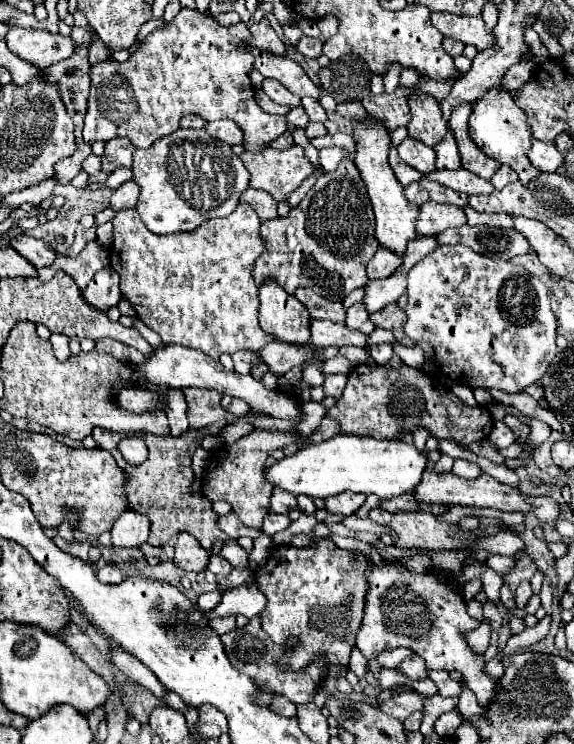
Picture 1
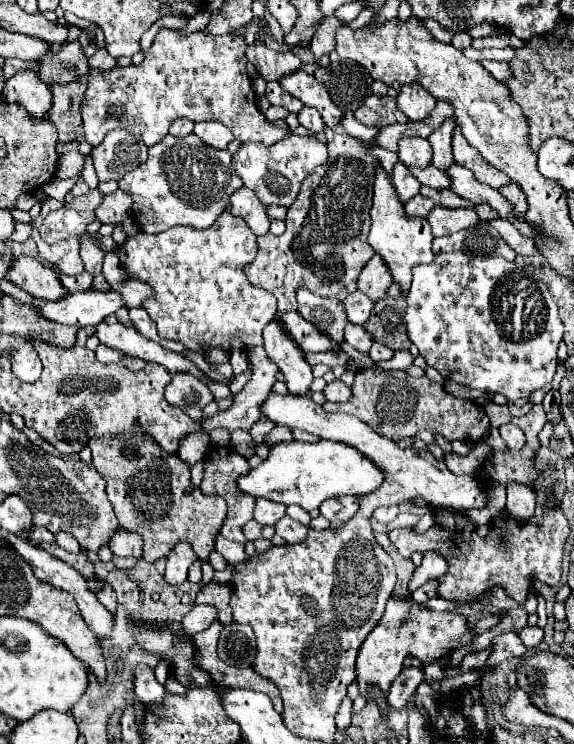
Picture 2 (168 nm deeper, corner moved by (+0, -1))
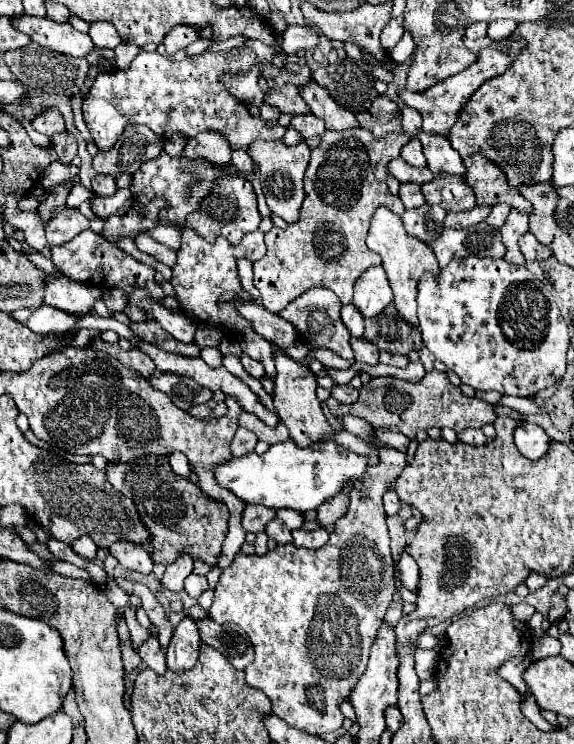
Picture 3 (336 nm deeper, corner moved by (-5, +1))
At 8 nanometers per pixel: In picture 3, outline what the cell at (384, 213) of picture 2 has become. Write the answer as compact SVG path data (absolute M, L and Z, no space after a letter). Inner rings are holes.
M380 206L376 210L366 244L372 252L382 256L382 266L388 274L388 280L390 280L390 286L392 286L392 292L394 292L394 304L396 304L398 312L404 316L406 322L416 326L418 324L418 318L416 318L416 294L418 294L416 286L418 286L418 280L420 280L422 272L440 272L438 260L436 260L430 244L426 244L426 242L422 242L414 236L408 236L404 226L402 226L400 216L394 214L386 206Z

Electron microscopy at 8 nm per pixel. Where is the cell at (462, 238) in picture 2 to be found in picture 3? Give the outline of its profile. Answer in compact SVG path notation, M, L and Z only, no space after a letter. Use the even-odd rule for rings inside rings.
M480 222L470 228L444 230L432 244L432 250L438 258L440 268L444 268L454 258L466 256L490 256L504 258L506 246L502 242L500 230L490 228L486 222Z

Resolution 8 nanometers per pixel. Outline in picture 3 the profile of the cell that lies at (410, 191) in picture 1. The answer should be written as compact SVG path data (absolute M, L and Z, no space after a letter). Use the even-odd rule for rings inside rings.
M424 204L422 208L406 210L402 214L402 222L410 236L426 240L426 244L432 244L434 236L438 236L438 232L444 230L444 216L446 216L444 208ZM430 224L434 224L432 230L430 230Z

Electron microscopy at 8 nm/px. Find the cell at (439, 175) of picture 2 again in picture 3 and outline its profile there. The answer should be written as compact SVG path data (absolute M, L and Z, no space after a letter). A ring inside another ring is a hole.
M396 158L388 164L388 170L392 176L396 176L400 182L416 182L416 184L426 184L430 180L434 180L434 174L428 168L414 168L410 166L406 160Z

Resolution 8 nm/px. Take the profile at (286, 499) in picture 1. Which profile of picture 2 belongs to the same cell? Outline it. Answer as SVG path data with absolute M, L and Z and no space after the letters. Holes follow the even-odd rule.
M265 498L255 500L253 518L261 526L275 526L283 516L285 516L285 506L277 504L277 502L265 502Z

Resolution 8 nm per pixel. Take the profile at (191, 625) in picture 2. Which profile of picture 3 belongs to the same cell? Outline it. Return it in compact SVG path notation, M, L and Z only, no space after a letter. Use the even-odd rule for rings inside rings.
M186 616L172 634L170 646L166 648L166 660L168 668L172 672L186 672L196 664L198 658L198 648L200 648L200 634L196 628L196 622Z

